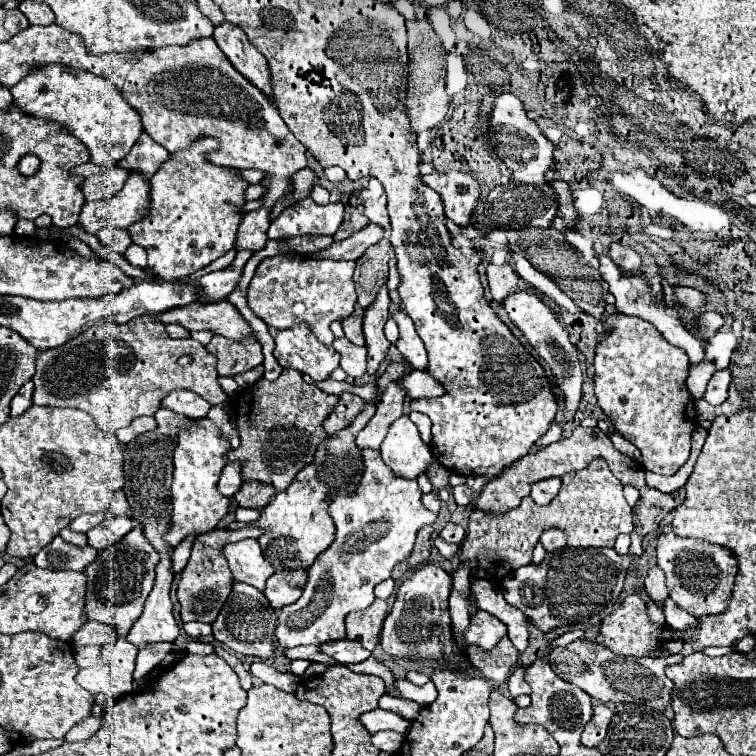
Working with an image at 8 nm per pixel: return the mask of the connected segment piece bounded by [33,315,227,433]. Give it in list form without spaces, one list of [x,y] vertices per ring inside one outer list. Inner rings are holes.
[[[149,315],[135,317],[129,323],[115,325],[115,323],[97,323],[95,327],[89,327],[83,331],[83,335],[67,341],[63,347],[47,349],[37,355],[37,373],[33,375],[35,393],[33,403],[35,405],[47,405],[47,407],[75,407],[85,413],[89,413],[95,423],[103,431],[117,431],[125,425],[129,425],[139,415],[155,415],[159,409],[159,401],[167,395],[171,389],[189,389],[211,405],[221,405],[227,395],[219,385],[217,375],[217,359],[207,353],[207,349],[193,341],[193,339],[171,339],[165,333],[165,325],[151,319]],[[181,355],[191,355],[193,363],[189,367],[179,367],[177,359]]]

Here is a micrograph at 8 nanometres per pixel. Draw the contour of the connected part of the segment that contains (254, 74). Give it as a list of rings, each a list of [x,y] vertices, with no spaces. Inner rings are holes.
[[[223,21],[223,23],[219,23],[219,27],[215,27],[213,39],[219,45],[219,49],[227,55],[227,59],[233,63],[233,67],[241,75],[251,79],[251,83],[255,83],[255,87],[259,87],[271,99],[271,83],[269,83],[267,61],[249,43],[247,35],[239,27],[231,25],[229,21]]]

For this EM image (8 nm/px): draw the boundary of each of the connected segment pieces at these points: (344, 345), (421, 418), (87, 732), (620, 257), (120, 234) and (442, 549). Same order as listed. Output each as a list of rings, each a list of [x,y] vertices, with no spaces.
[[[341,337],[341,339],[335,339],[333,341],[333,347],[335,351],[341,355],[341,369],[349,375],[349,377],[355,377],[359,379],[363,373],[365,373],[365,359],[367,359],[367,349],[365,347],[357,347],[353,345],[349,339]]]
[[[411,411],[411,413],[409,413],[409,419],[417,425],[417,429],[419,429],[419,433],[421,433],[421,439],[423,439],[425,443],[429,443],[429,441],[431,441],[431,421],[429,421],[429,417],[423,415],[423,413]]]
[[[89,715],[89,719],[85,719],[83,723],[77,723],[67,735],[65,741],[81,741],[81,739],[89,739],[101,725],[101,717],[93,717]]]
[[[611,243],[609,257],[621,271],[627,271],[627,273],[637,271],[641,267],[641,257],[631,247],[625,247],[621,243]]]
[[[105,227],[103,231],[97,233],[97,239],[101,241],[101,245],[105,245],[107,249],[111,249],[115,253],[125,253],[127,247],[131,245],[129,231],[119,229],[119,227]]]
[[[441,537],[435,539],[435,547],[439,549],[439,553],[441,553],[445,559],[453,559],[453,557],[459,553],[459,545],[455,545],[455,543],[445,543]]]

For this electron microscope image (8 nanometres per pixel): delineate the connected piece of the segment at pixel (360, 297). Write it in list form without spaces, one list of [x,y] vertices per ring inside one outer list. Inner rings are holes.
[[[383,237],[375,247],[369,247],[361,259],[355,261],[355,287],[357,287],[357,303],[365,309],[377,295],[379,287],[387,279],[387,263],[389,263],[389,239]]]

